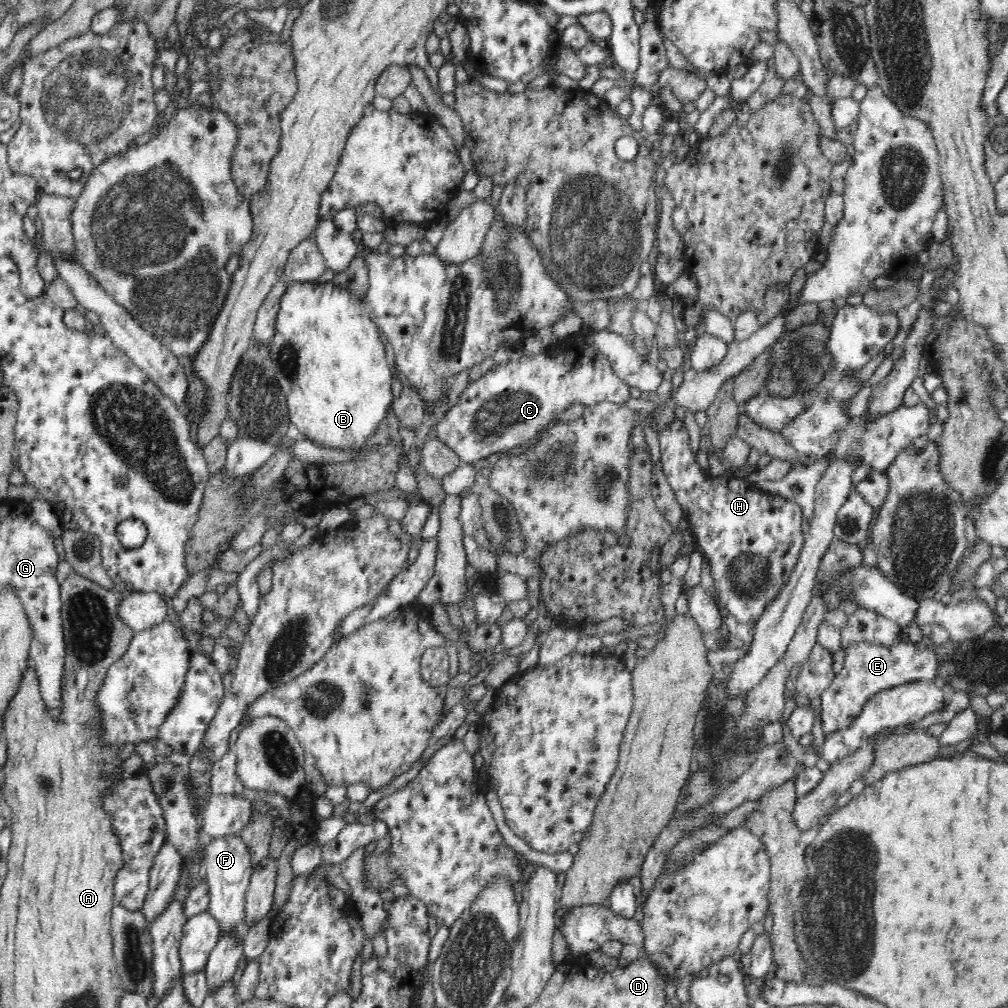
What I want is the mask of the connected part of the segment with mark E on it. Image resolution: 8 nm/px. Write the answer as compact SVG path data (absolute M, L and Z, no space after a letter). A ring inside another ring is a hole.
M906 634L898 636L890 646L880 642L856 642L844 646L843 650L846 653L844 666L820 696L821 723L826 738L848 728L872 695L906 683L928 682L936 677L937 653L934 648L928 642L912 643Z

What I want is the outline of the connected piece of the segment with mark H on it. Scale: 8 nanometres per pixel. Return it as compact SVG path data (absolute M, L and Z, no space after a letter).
M674 419L659 434L661 467L685 512L695 550L706 556L717 594L740 624L754 622L776 598L804 546L803 510L793 500L770 494L746 478L706 475L690 449L684 423Z

